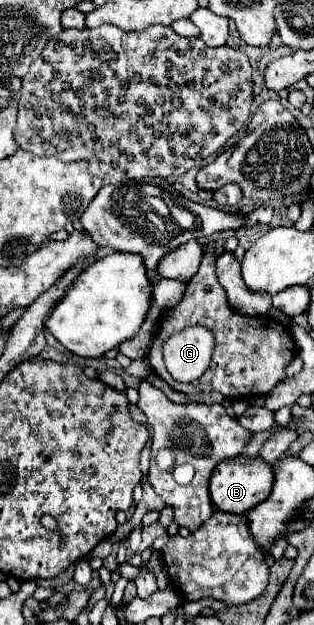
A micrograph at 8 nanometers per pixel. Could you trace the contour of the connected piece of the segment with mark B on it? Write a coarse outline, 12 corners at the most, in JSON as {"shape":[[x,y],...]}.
{"shape":[[260,457],[222,461],[208,481],[218,511],[244,515],[268,497]]}

